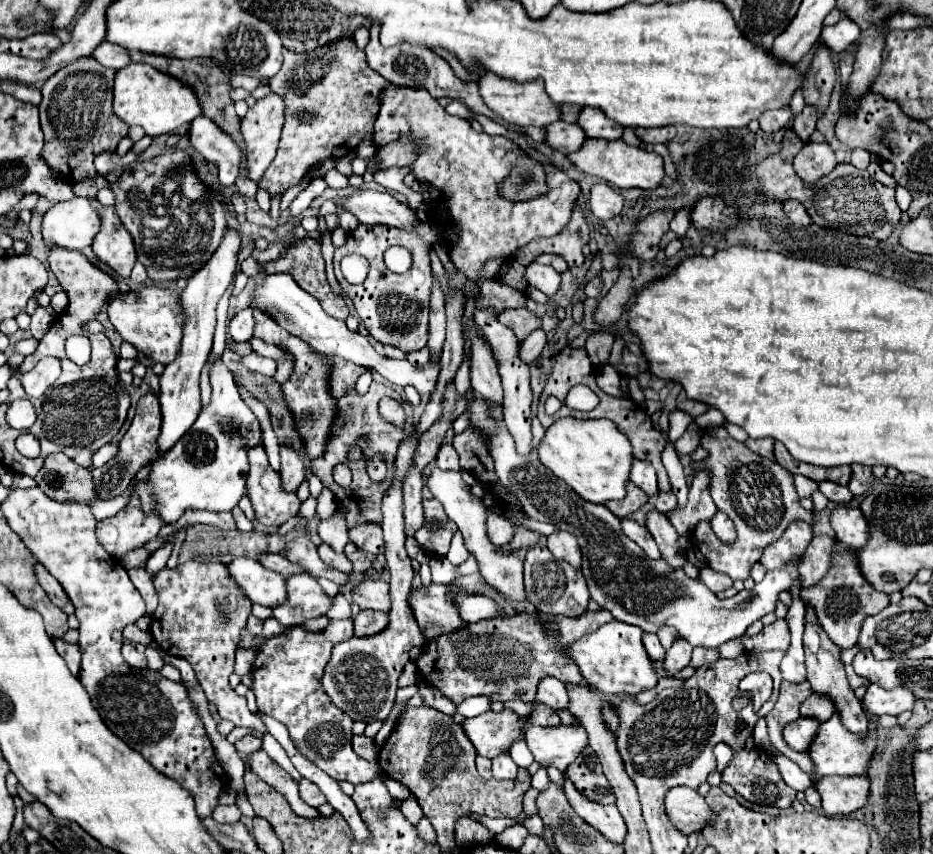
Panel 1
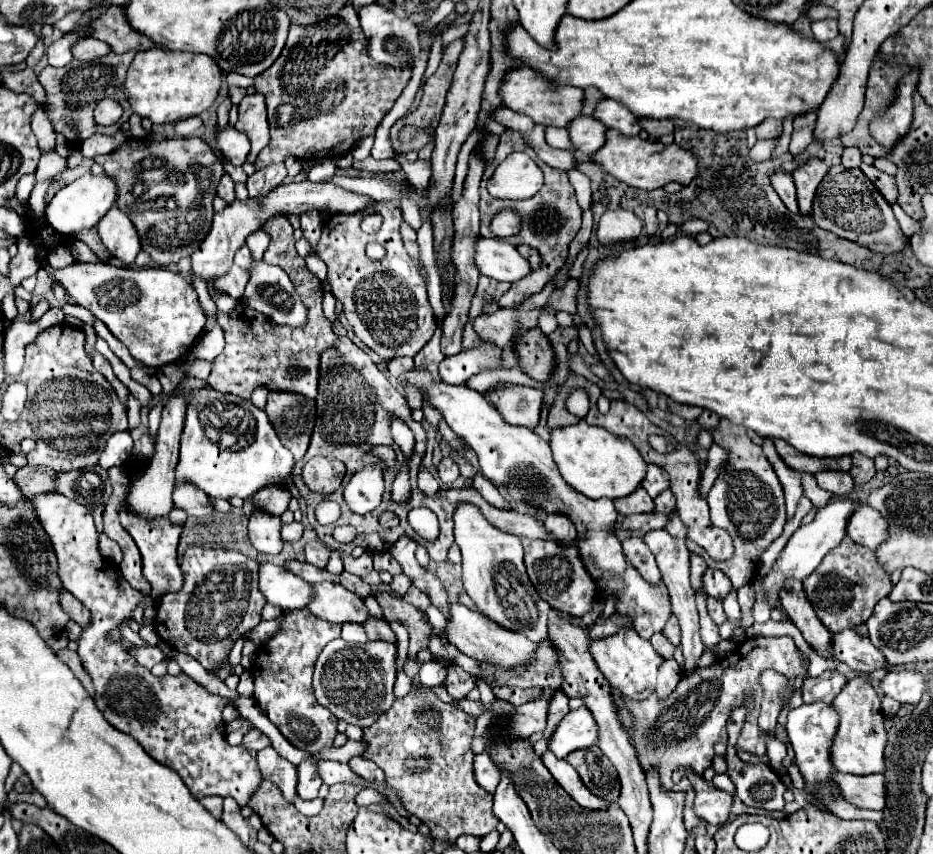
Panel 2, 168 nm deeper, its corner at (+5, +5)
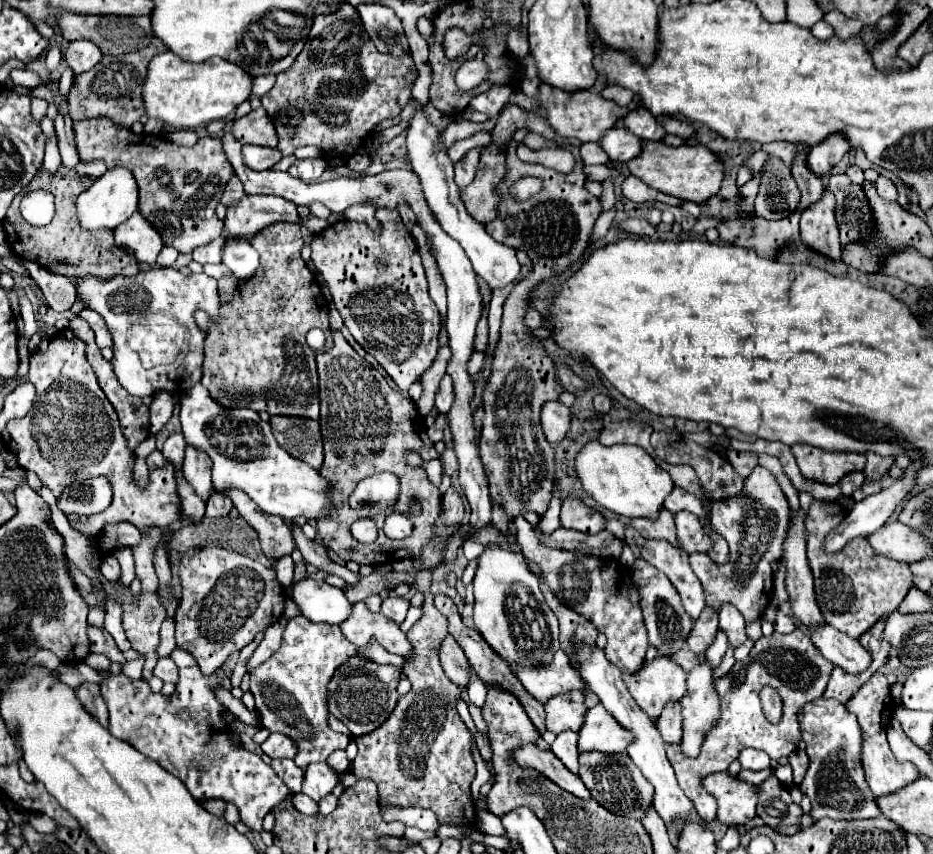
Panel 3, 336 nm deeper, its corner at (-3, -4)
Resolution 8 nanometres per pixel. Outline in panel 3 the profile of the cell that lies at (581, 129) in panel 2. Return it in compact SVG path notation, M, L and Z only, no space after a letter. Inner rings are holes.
M611 127L609 131L605 131L605 135L599 139L599 145L613 163L625 163L633 159L637 151L641 151L641 141L619 127Z

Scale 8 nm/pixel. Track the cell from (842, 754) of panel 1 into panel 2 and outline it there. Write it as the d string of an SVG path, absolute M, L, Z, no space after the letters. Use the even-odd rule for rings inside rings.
M857 674L849 680L845 690L833 700L833 706L841 712L839 732L831 746L831 760L837 772L849 772L857 776L865 774L877 774L885 770L885 744L887 744L887 732L883 724L883 712L881 712L881 698L867 676Z

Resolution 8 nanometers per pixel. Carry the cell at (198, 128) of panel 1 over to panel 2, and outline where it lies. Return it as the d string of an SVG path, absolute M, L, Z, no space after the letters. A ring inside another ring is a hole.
M231 126L223 132L217 132L217 146L221 154L231 160L233 166L243 166L245 158L249 156L249 140L245 138L245 134Z

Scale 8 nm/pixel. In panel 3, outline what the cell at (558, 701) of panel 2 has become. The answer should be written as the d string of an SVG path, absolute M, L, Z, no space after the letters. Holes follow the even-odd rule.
M563 731L563 733L559 733L557 739L551 745L551 751L563 761L563 765L569 771L577 773L577 769L579 769L579 763L577 763L579 751L577 751L577 733L575 731Z

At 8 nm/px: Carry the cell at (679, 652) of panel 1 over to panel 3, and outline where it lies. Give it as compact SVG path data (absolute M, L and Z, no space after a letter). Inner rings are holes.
M679 701L665 703L663 713L657 719L657 727L659 727L659 733L661 733L663 741L669 741L669 743L681 741L681 733L683 733L681 731L681 725L683 725L683 719L681 719L681 703Z

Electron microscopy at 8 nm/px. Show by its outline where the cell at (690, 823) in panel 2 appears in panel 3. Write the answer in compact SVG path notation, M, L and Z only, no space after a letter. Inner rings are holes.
M795 629L791 635L773 633L771 637L761 637L753 645L747 661L735 663L731 673L715 679L715 689L721 701L721 717L717 725L713 725L705 733L705 741L701 745L699 755L687 757L681 751L681 743L665 743L665 751L667 751L669 763L675 769L679 787L685 791L689 799L693 799L695 809L705 825L715 819L717 805L715 805L715 799L701 787L701 779L709 773L725 771L737 759L739 751L745 747L761 749L775 761L793 753L801 737L799 725L797 725L797 713L805 703L823 695L831 671L833 671L833 663L829 663L821 655L821 651L817 651L809 635L805 635L801 629ZM763 685L771 685L779 689L779 695L783 699L783 719L779 725L771 725L761 711L759 689Z

